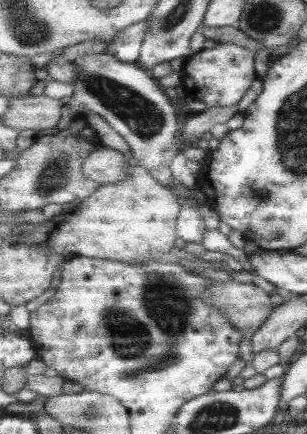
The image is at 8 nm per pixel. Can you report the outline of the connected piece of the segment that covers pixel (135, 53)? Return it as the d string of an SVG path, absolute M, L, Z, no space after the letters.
M149 19L142 23L130 26L128 30L124 30L114 39L114 45L110 45L107 54L114 55L119 61L124 63L138 63L142 55L144 47L144 39L146 39L146 28Z

